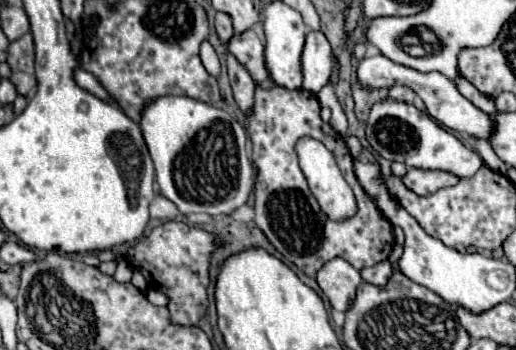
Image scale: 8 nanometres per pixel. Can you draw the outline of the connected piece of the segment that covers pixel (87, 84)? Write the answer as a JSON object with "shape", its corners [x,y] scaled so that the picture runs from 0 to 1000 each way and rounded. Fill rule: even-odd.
{"shape":[[[149,194],[149,200],[145,200],[145,234],[149,234],[149,246],[157,246],[161,257],[169,257],[169,263],[200,280],[200,286],[211,286],[211,269],[200,257],[200,246],[188,234],[188,223],[180,223],[180,211],[172,211],[169,200]]]}

